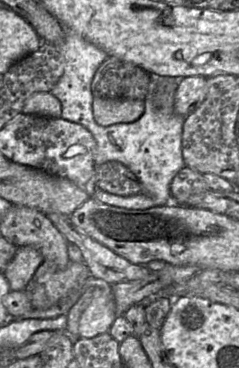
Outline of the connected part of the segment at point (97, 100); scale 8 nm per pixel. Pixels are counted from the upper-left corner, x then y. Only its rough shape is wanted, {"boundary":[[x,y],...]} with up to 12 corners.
{"boundary":[[94,97],[100,126],[132,123],[145,100]]}

